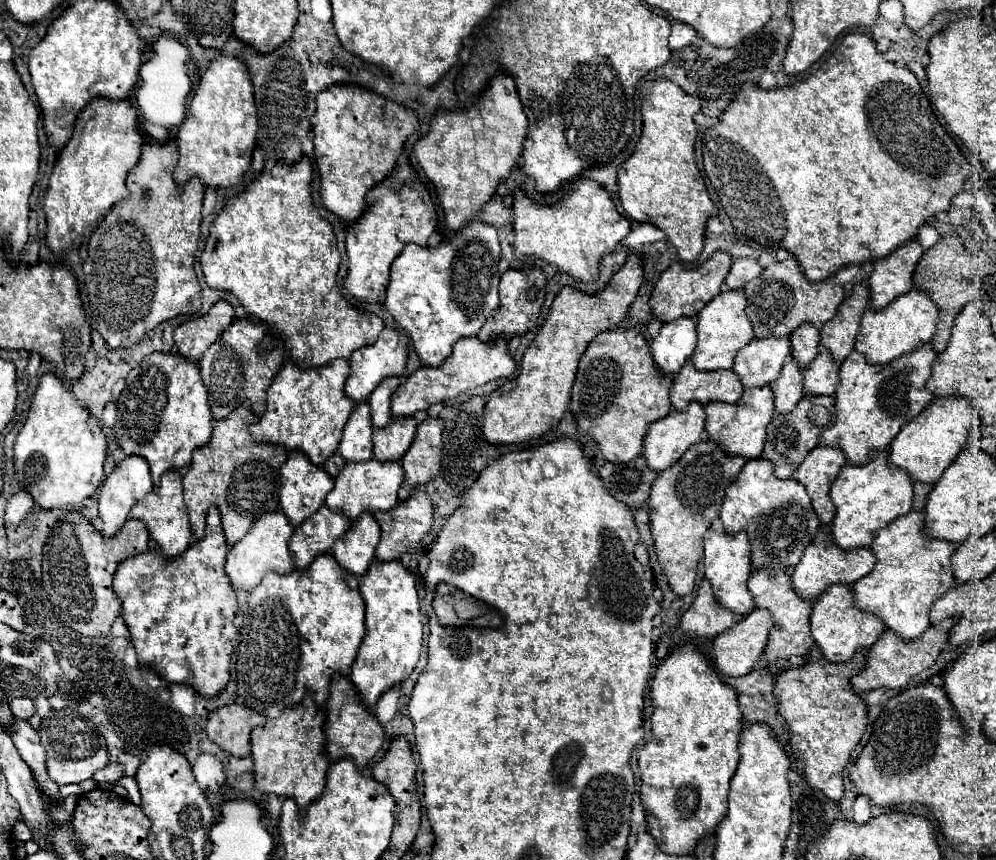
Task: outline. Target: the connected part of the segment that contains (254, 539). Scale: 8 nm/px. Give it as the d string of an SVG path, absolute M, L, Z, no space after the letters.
M276 510L272 514L262 514L260 518L256 518L248 534L240 542L236 542L226 556L226 574L230 576L232 584L244 590L256 588L268 570L274 570L280 574L288 574L290 570L294 570L292 556L288 550L288 538L292 536L292 532L294 532L294 526L286 520L282 510Z

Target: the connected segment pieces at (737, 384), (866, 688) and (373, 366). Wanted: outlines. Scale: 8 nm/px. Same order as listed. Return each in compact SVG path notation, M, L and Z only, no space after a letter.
M688 360L674 376L674 384L670 388L670 402L676 410L684 410L690 402L708 404L720 400L734 404L740 400L742 390L744 386L734 370L700 372Z
M946 618L944 622L930 626L920 638L916 638L916 642L908 642L908 644L902 642L902 638L896 638L896 634L892 634L892 630L884 630L880 634L880 638L866 650L866 668L858 676L850 678L854 690L858 694L862 694L862 692L870 692L874 688L892 688L892 690L906 688L908 682L912 680L912 676L916 676L918 672L922 672L934 664L934 660L942 652L944 644L948 642L948 634L954 624L956 624L956 618L950 618L950 620Z
M384 328L374 344L354 350L350 358L350 376L346 380L346 396L350 396L354 402L366 400L384 378L402 376L406 360L408 360L408 336L400 330Z

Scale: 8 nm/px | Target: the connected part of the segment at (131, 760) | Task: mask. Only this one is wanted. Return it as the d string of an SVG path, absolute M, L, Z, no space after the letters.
M124 752L118 754L118 762L126 766L126 774L128 774L128 776L134 776L136 770L138 770L138 764L140 764L140 760L138 760L136 756L132 756L132 754L124 754Z

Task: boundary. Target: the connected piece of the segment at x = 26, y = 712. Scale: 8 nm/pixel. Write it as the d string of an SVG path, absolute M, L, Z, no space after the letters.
M14 698L10 702L10 708L12 708L12 714L18 718L18 720L28 720L30 716L36 714L36 708L34 708L34 702L30 698Z

